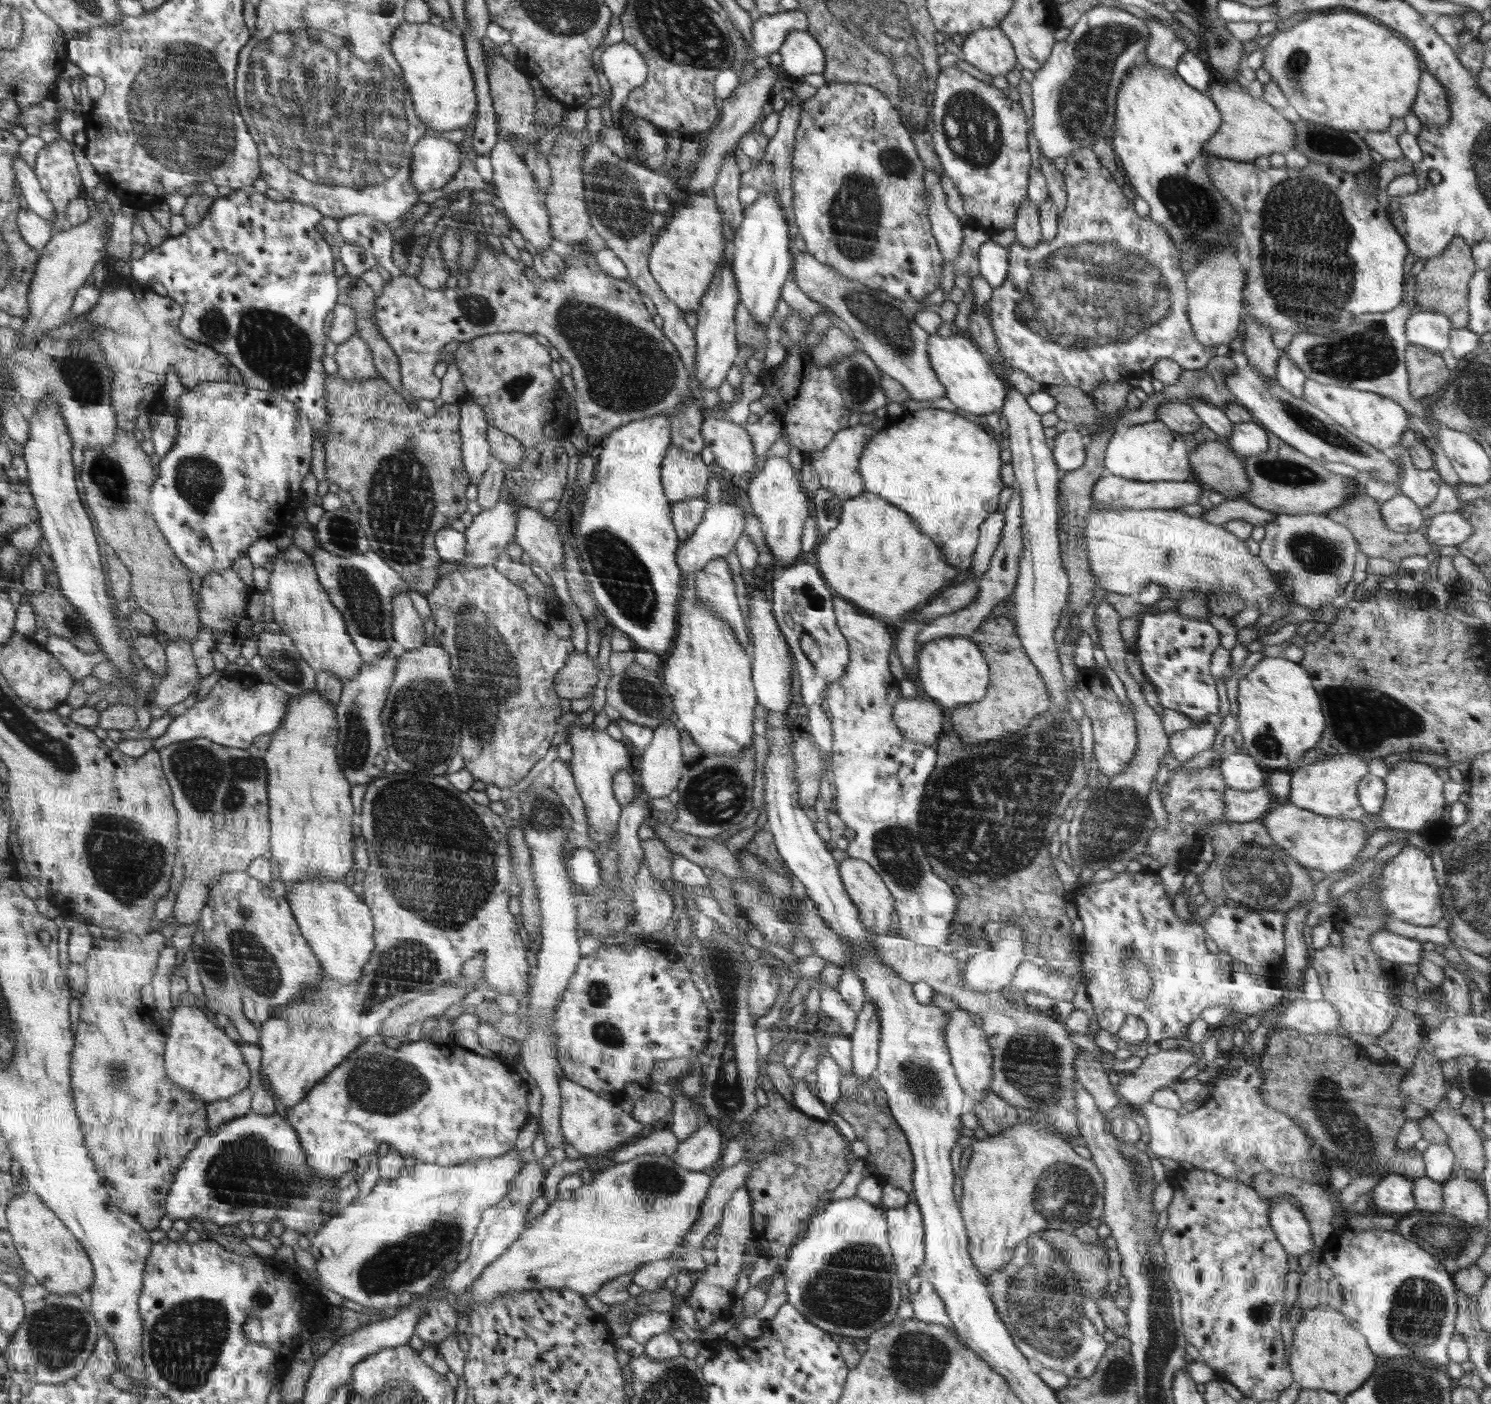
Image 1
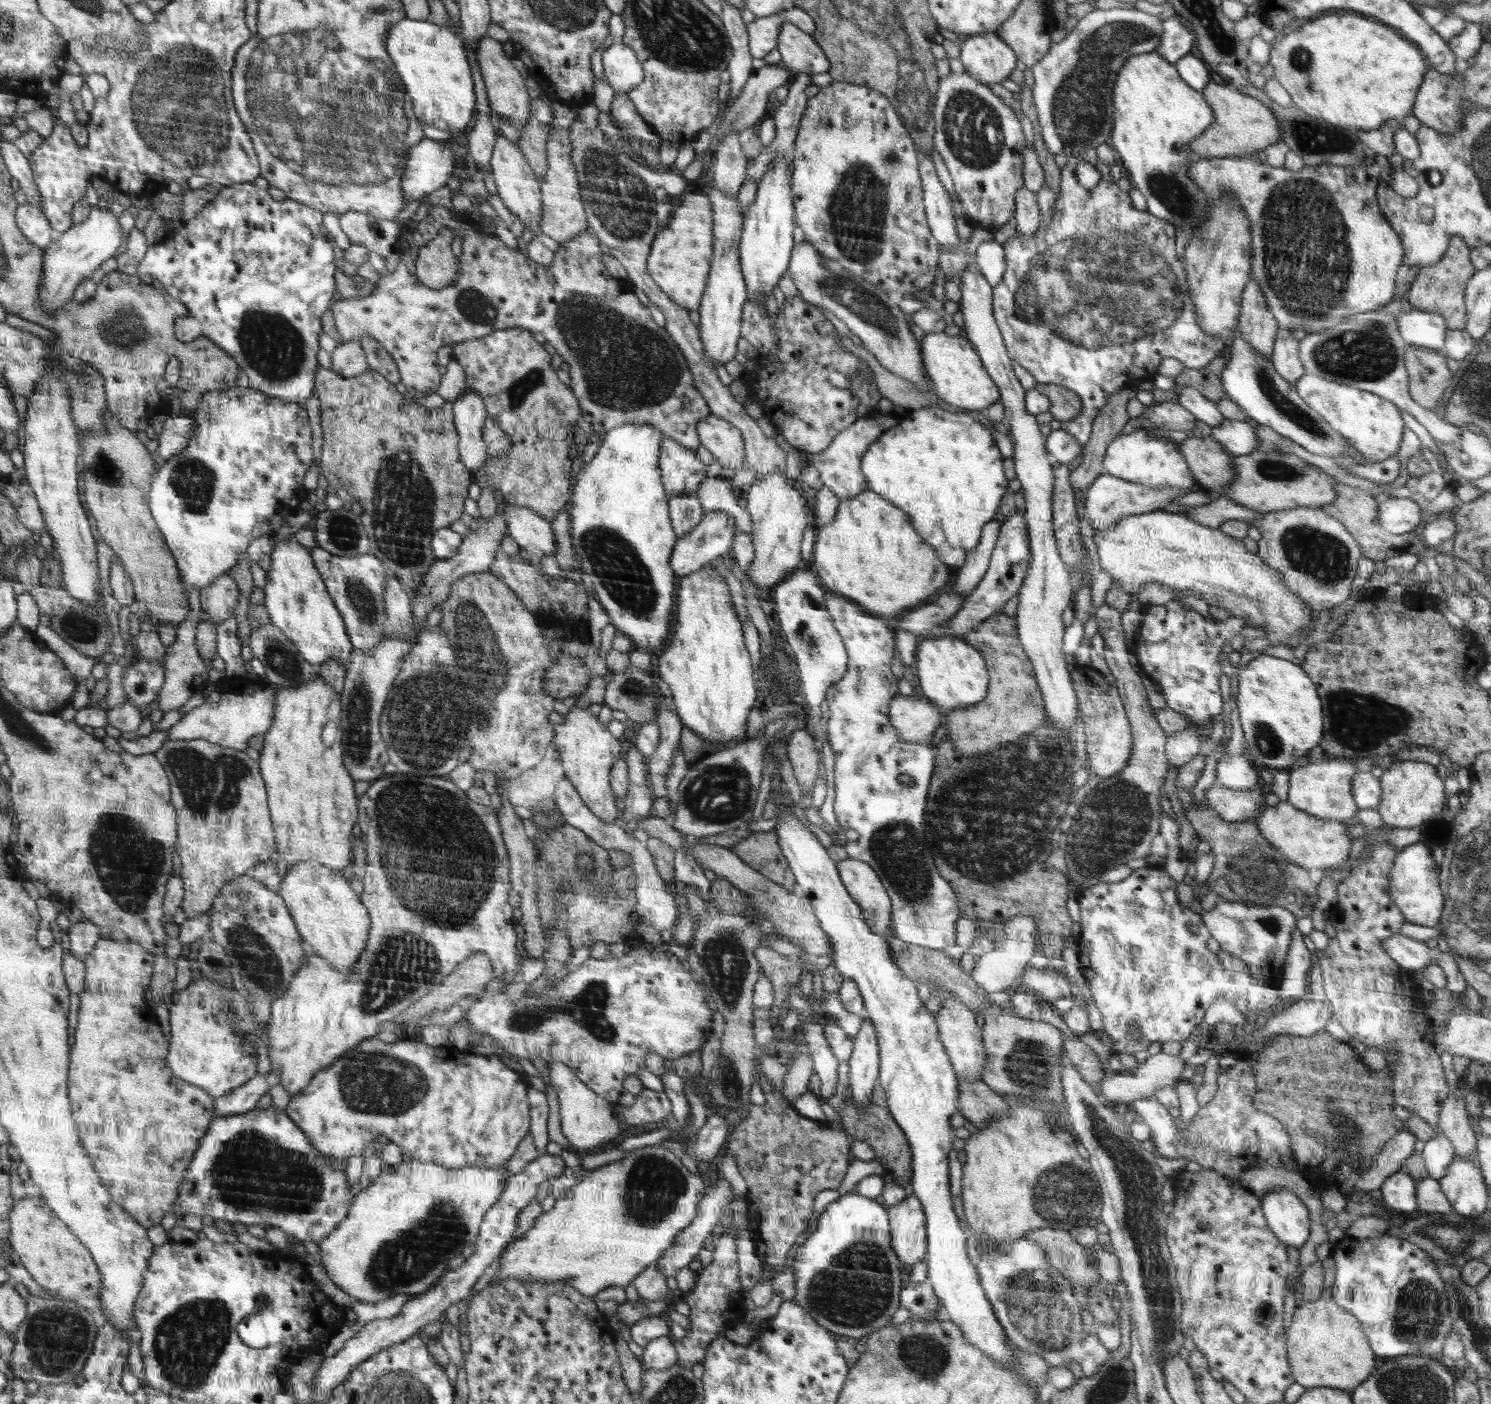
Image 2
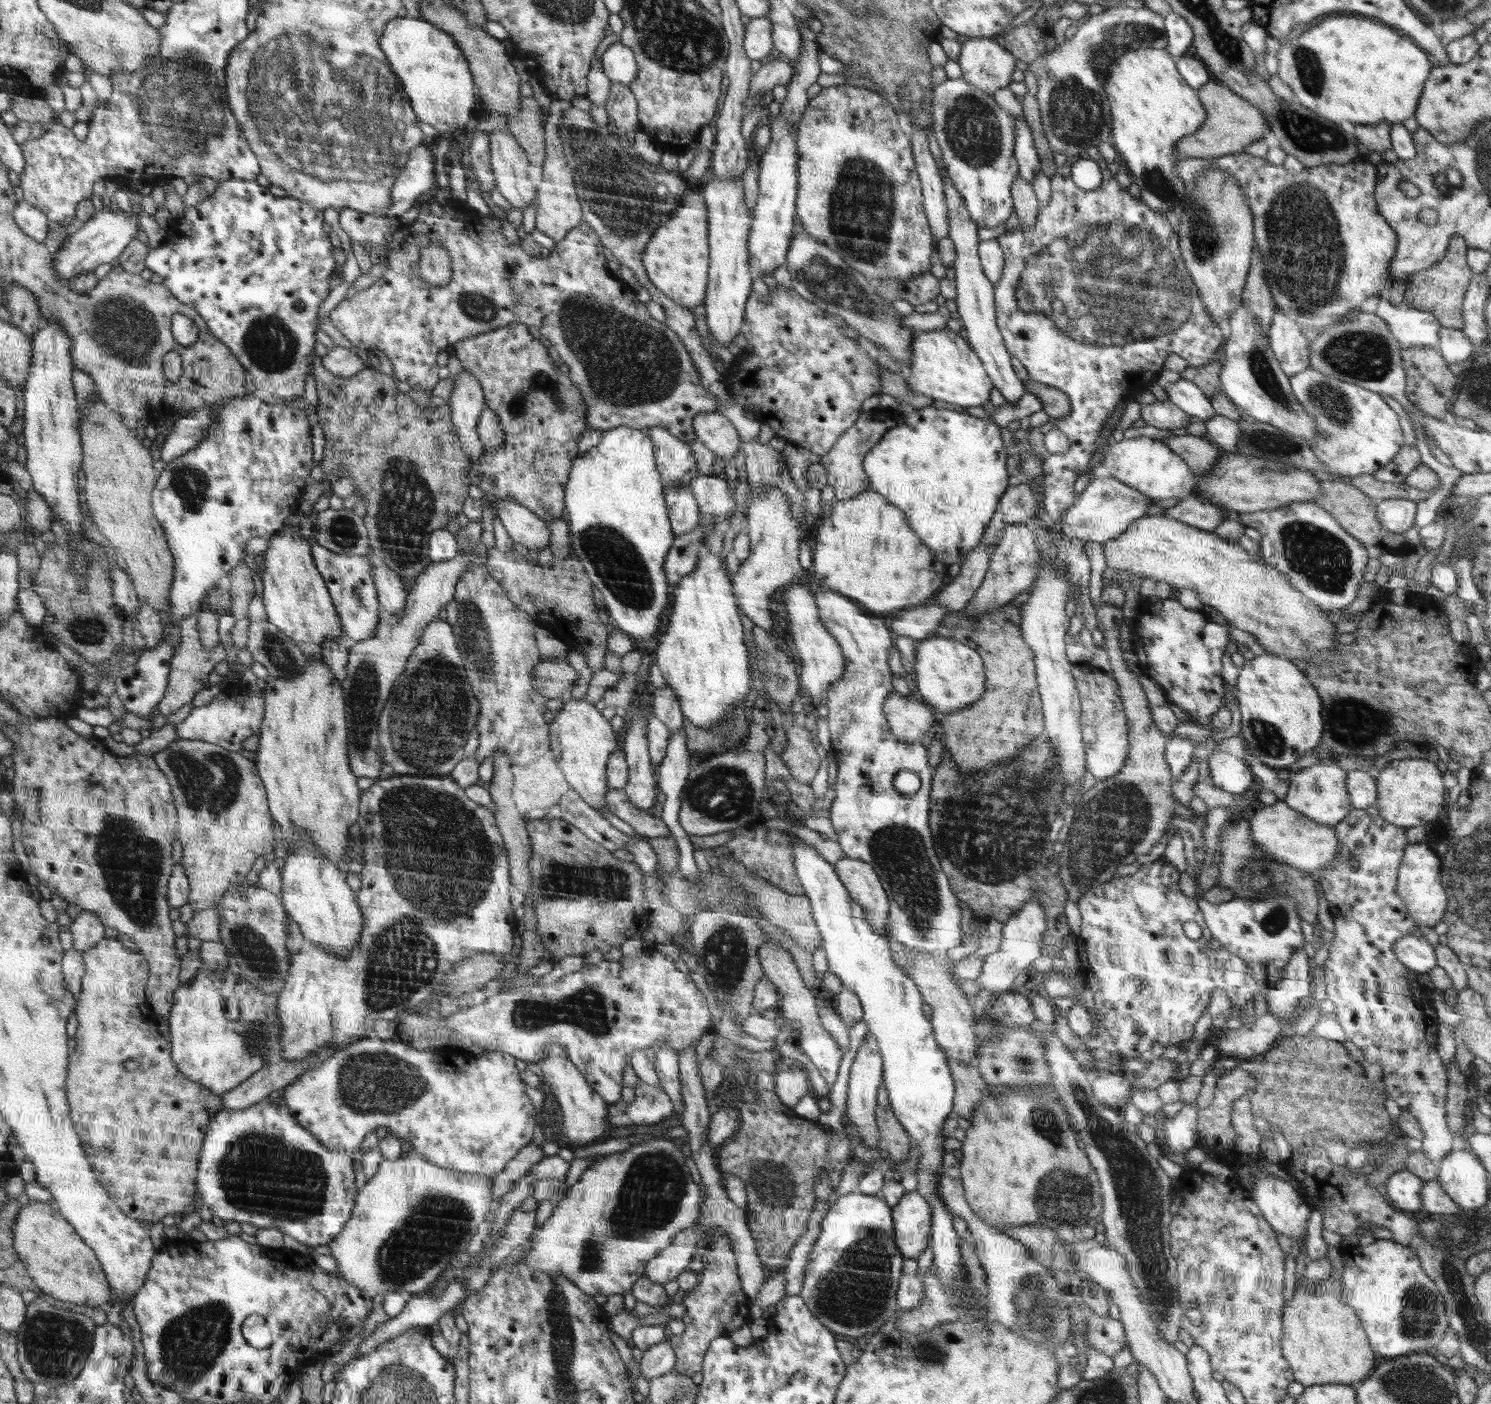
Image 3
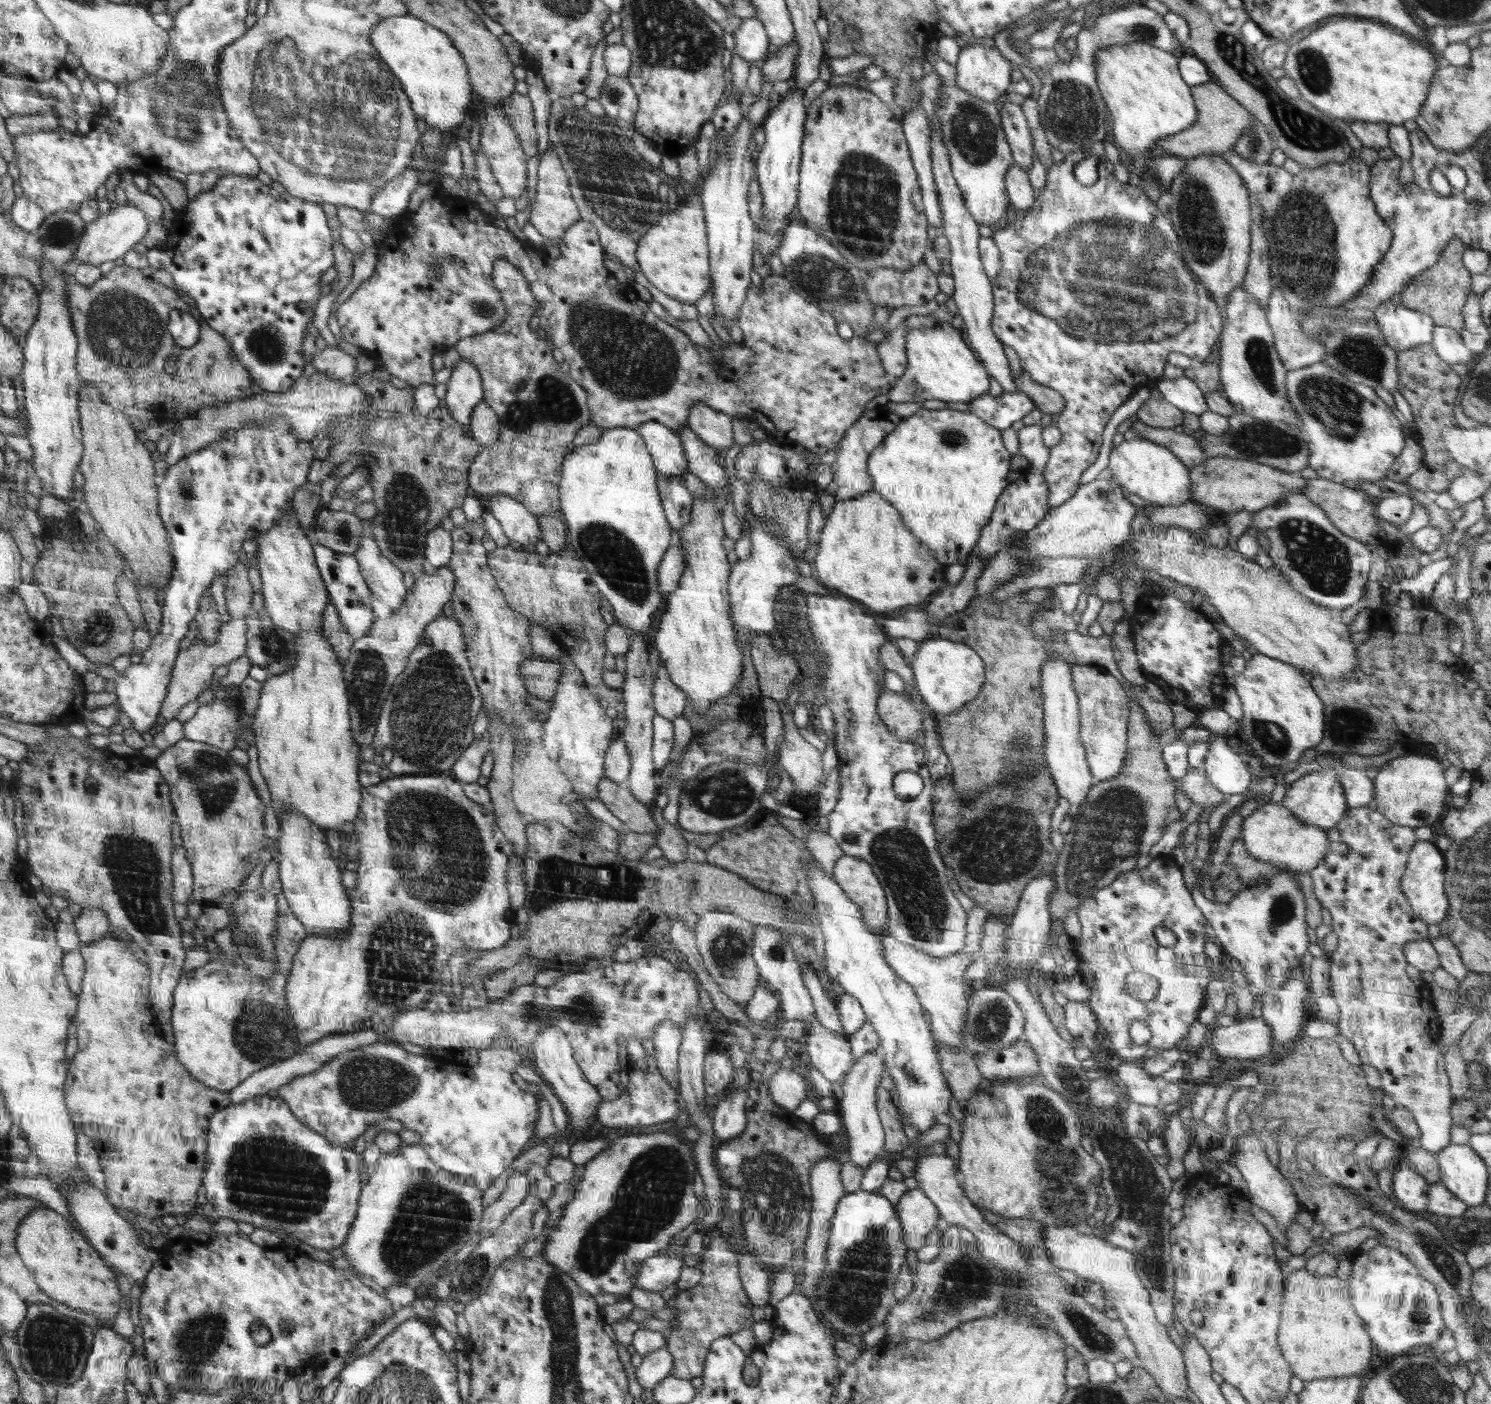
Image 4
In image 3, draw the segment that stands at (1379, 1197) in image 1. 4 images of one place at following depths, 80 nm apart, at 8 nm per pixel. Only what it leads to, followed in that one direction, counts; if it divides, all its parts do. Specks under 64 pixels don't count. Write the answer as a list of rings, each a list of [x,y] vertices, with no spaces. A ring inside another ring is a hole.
[[[1402,1168],[1386,1182],[1388,1201],[1398,1210],[1414,1212],[1423,1209],[1421,1190],[1424,1180]]]

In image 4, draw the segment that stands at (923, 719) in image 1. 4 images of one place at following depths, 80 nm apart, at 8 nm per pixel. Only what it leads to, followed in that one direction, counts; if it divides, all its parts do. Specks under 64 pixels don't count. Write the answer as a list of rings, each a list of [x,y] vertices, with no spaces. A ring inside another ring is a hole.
[[[890,691],[882,694],[876,711],[895,736],[903,741],[917,740],[912,734],[922,730],[922,718],[904,694]]]

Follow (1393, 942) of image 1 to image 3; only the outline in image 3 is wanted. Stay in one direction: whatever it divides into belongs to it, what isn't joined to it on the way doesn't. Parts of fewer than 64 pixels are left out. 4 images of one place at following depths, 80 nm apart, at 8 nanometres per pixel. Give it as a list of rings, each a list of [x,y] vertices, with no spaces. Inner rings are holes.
[[[1406,936],[1400,941],[1396,941],[1392,950],[1400,964],[1404,964],[1406,968],[1410,968],[1417,974],[1428,973],[1437,966],[1435,948],[1425,938]]]

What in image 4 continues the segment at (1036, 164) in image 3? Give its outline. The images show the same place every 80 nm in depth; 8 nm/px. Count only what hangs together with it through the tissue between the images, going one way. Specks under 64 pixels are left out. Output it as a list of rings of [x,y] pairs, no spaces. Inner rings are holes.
[[[1010,101],[1000,107],[1001,125],[1005,130],[1014,163],[1018,163],[1027,174],[1035,156],[1033,136],[1021,106]]]

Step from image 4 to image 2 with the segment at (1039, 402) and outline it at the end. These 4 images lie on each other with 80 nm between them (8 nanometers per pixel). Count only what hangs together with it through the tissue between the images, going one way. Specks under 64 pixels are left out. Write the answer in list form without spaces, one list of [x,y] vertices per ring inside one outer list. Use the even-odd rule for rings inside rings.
[[[1036,383],[1033,389],[1050,399],[1052,406],[1050,406],[1048,412],[1056,421],[1068,422],[1068,420],[1074,420],[1082,411],[1082,404],[1078,395],[1074,391],[1068,390],[1065,386]]]

